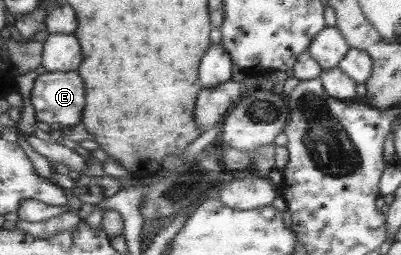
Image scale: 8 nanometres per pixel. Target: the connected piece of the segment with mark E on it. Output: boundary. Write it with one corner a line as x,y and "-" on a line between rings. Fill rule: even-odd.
55,71
40,74
32,94
32,103
36,107
38,121
48,123
55,129
66,129
72,125
80,125
84,119
84,111
88,105
86,99
86,81
75,72

